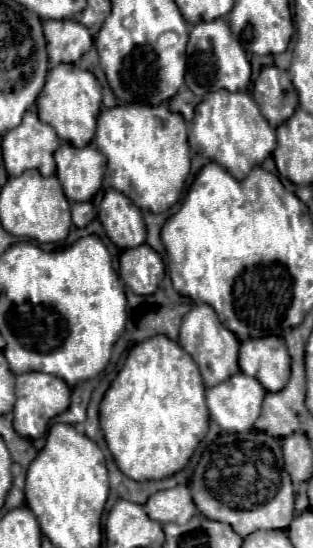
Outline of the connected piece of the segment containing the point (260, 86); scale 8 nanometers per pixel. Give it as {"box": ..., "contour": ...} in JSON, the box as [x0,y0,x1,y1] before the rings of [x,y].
{"box":[253,66,297,128],"contour":[[[267,66],[261,70],[259,78],[253,86],[253,98],[261,108],[261,114],[267,122],[277,128],[285,122],[297,108],[297,98],[285,98],[285,90],[281,88],[281,76],[277,66]]]}

